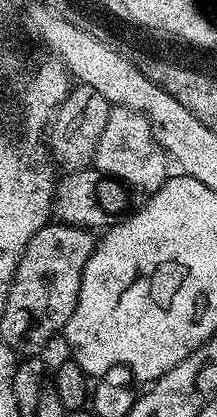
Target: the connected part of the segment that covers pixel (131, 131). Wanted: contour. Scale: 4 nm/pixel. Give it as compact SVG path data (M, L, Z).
M113 107L110 111L106 131L98 139L94 165L101 173L117 177L133 190L141 189L144 195L157 193L170 176L170 158L161 147L152 122L138 110L123 107Z

